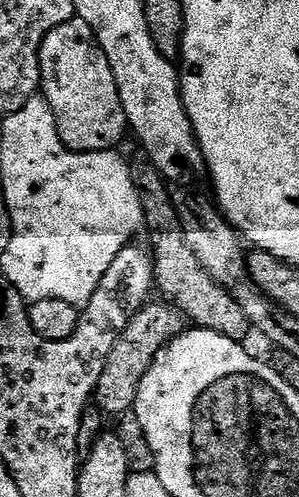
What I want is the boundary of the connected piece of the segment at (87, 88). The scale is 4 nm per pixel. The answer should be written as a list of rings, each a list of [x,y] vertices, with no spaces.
[[[73,18],[54,26],[40,47],[40,88],[52,111],[60,141],[72,152],[111,152],[129,131],[110,62],[84,20]]]

